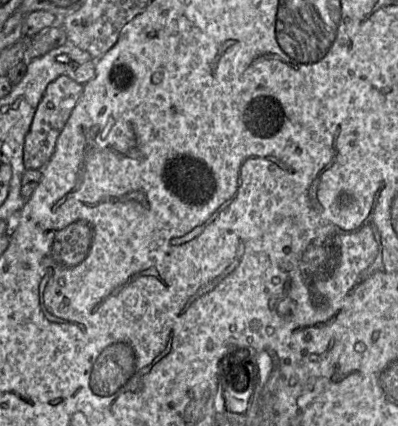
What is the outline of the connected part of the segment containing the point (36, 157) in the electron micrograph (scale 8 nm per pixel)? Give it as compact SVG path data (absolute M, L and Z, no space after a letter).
M62 75L50 82L37 106L30 129L25 136L23 163L26 169L41 169L54 153L58 136L83 93L83 85Z

